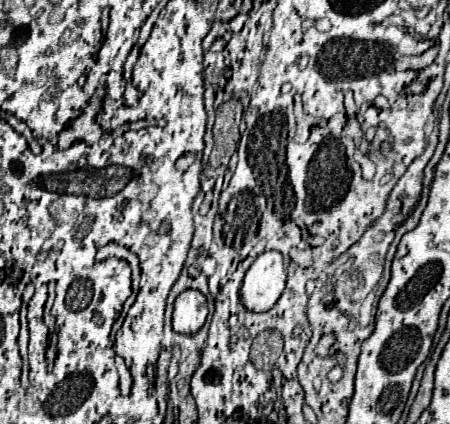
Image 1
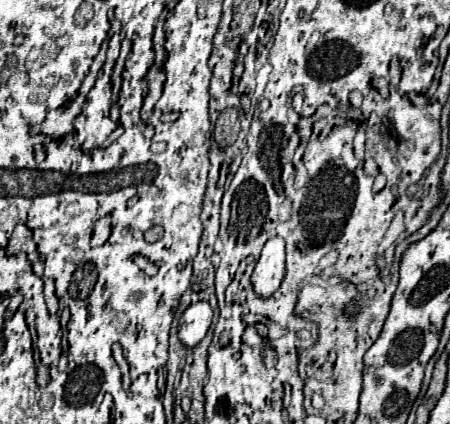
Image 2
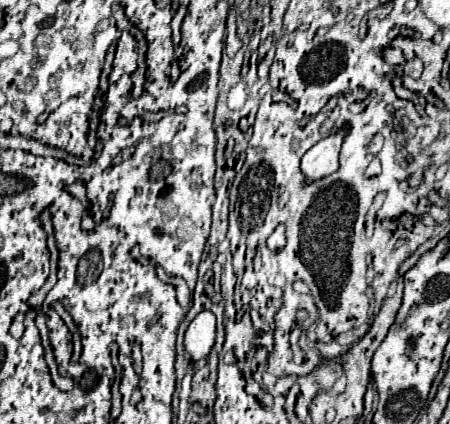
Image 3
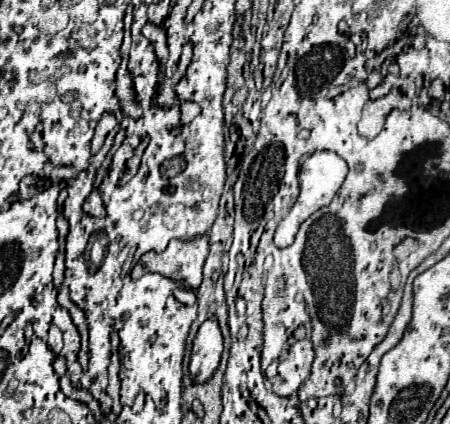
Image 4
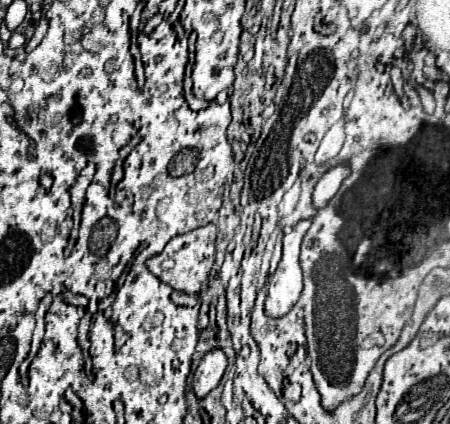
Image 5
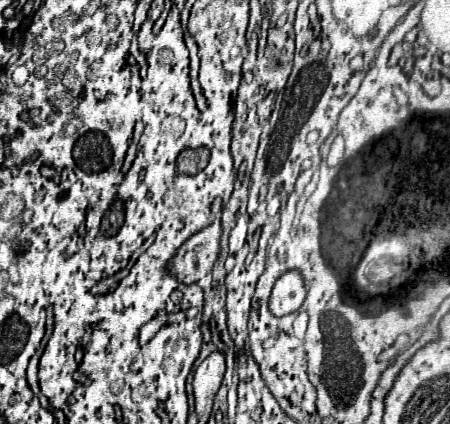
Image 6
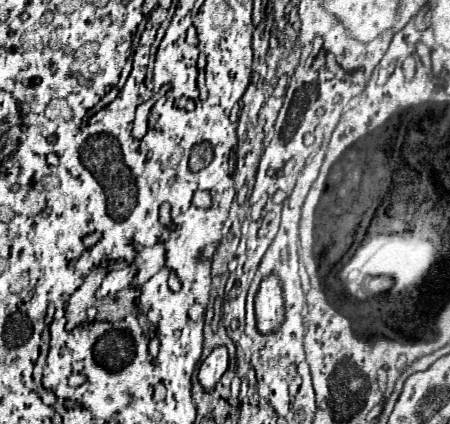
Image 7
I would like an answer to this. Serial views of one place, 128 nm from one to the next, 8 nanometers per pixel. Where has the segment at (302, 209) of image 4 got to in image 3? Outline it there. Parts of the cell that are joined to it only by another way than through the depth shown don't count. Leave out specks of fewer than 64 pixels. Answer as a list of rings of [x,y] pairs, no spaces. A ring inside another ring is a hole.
[[[342,134],[328,136],[328,138],[320,140],[318,144],[314,144],[302,156],[300,170],[306,176],[306,182],[322,180],[322,178],[326,178],[338,170],[338,154],[340,154],[342,140],[344,140]],[[280,224],[280,226],[276,226],[276,230],[270,234],[270,238],[268,238],[268,248],[282,248],[284,244],[286,244],[286,228],[284,228],[284,224]]]

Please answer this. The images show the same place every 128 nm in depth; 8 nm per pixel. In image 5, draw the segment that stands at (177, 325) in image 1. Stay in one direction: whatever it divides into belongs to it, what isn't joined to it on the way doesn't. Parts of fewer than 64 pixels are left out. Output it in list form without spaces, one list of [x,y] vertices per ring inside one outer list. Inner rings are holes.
[[[212,350],[200,360],[200,364],[194,372],[194,378],[192,378],[192,388],[194,388],[194,394],[198,400],[208,396],[208,392],[220,384],[226,364],[228,362],[226,362],[226,356],[222,350]]]

